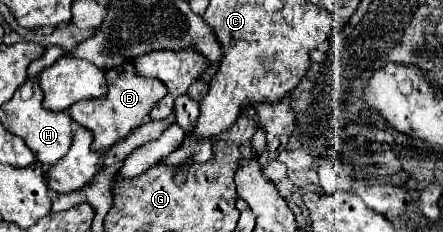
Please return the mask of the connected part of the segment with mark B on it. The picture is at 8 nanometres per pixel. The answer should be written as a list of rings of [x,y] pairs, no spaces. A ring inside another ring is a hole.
[[[123,64],[123,66],[111,68],[105,74],[107,74],[107,86],[109,86],[109,92],[107,92],[105,98],[81,100],[81,102],[75,102],[69,108],[71,118],[79,126],[83,126],[83,128],[93,132],[91,150],[95,150],[95,152],[105,152],[113,144],[117,144],[123,138],[127,138],[135,128],[141,126],[143,118],[151,112],[151,108],[167,94],[167,88],[165,88],[163,82],[151,80],[151,78],[147,80],[147,78],[137,76],[131,64]]]

